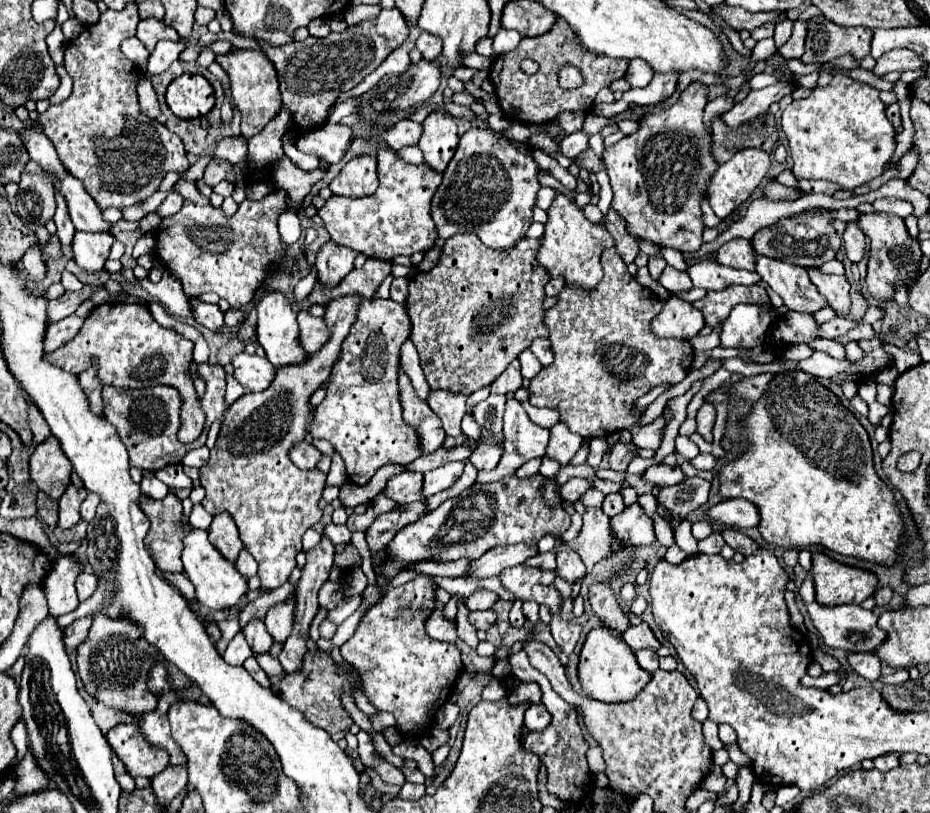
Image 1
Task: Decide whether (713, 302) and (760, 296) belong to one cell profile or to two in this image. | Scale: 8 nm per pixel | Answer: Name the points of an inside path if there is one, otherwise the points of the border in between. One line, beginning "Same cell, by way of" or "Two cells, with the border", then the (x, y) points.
Same cell, by way of (724, 297)

